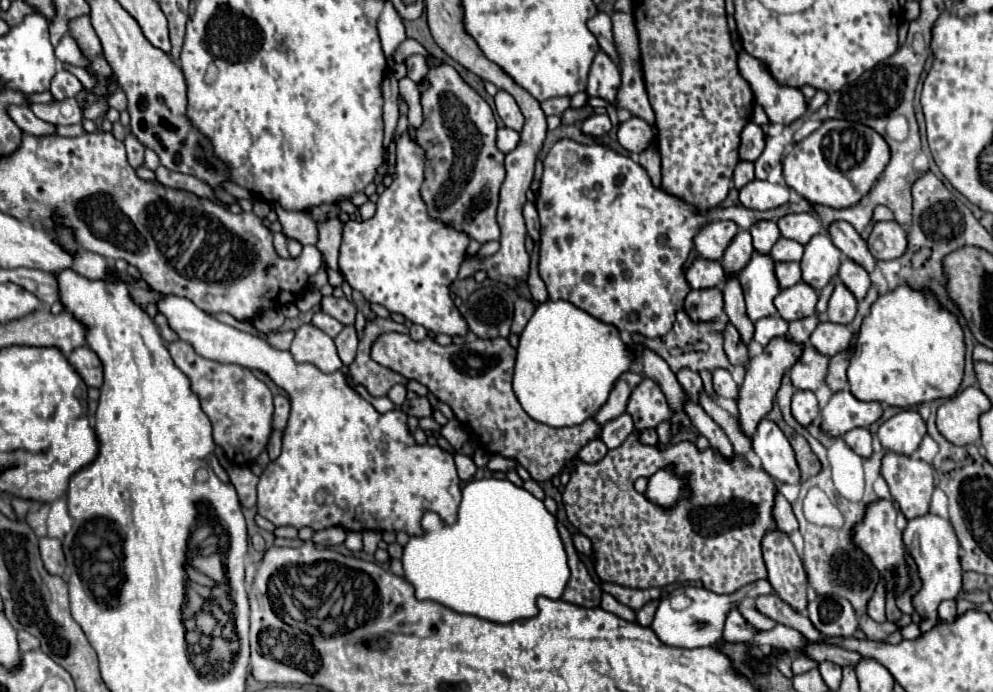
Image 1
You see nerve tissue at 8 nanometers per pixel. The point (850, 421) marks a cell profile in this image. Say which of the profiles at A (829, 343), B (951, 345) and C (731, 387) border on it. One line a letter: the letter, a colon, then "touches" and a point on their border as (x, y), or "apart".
A: apart
B: touches (864, 400)
C: apart

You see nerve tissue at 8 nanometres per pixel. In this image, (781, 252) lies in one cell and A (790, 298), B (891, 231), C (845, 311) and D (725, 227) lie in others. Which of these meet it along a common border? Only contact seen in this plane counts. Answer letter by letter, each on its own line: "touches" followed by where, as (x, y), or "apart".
A: apart
B: apart
C: apart
D: apart

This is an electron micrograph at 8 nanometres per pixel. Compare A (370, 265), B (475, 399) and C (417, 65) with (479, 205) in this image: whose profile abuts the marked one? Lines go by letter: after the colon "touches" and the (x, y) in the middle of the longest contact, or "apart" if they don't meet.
A: touches (424, 201)
B: apart
C: touches (428, 71)

